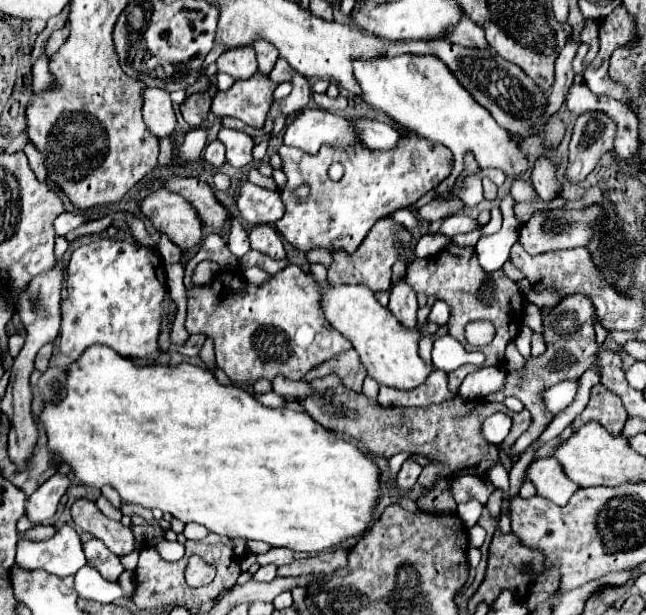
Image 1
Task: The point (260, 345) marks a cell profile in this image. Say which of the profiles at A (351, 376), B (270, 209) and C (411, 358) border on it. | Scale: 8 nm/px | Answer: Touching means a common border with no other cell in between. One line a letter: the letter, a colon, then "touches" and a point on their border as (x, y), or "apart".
A: touches (325, 360)
B: apart
C: touches (323, 312)

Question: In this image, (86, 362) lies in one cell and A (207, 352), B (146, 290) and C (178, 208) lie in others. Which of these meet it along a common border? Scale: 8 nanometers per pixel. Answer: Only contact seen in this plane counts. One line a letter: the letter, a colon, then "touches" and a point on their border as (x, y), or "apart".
A: touches (207, 368)
B: touches (106, 346)
C: apart

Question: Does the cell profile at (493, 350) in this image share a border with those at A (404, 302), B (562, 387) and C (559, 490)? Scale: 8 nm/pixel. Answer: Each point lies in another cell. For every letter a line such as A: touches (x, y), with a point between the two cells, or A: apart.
A: touches (410, 287)
B: apart
C: apart

